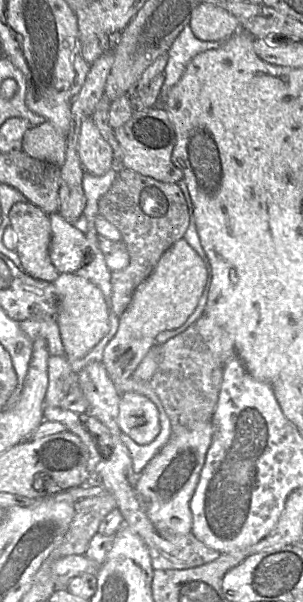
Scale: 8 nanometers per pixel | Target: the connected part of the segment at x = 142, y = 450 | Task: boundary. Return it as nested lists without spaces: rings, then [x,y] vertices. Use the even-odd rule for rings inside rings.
[[[156,405],[159,413],[161,430],[158,436],[149,444],[139,445],[128,435],[121,432],[120,438],[127,448],[132,468],[135,474],[141,474],[148,462],[160,451],[160,449],[169,441],[172,436],[172,430],[169,417],[164,411],[162,405]]]

